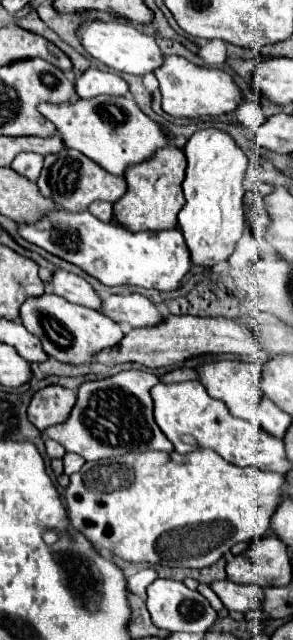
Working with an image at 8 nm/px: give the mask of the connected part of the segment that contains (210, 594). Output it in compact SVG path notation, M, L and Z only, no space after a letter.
M201 584L201 586L199 586L199 592L201 592L201 594L203 594L207 600L209 600L209 604L211 604L211 606L213 606L217 612L225 608L225 606L223 606L223 602L219 602L219 596L217 596L217 594L215 594L215 592L213 592L213 590L207 586L207 584Z

